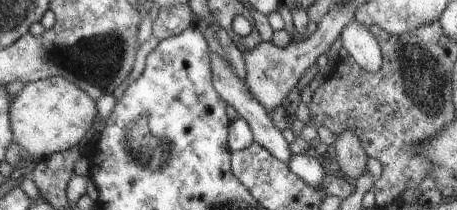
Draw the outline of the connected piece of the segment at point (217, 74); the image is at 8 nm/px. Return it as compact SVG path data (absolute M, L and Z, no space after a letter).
M209 49L208 56L210 59L212 84L215 91L217 91L229 105L232 105L236 109L239 117L243 117L243 119L247 120L249 127L252 129L254 141L265 147L265 149L268 149L271 155L274 155L279 161L287 163L293 153L289 149L289 144L283 138L281 134L282 131L273 124L273 120L271 120L268 111L252 96L252 93L246 86L246 82L235 75L230 63L227 63L227 60L222 55L211 52Z

